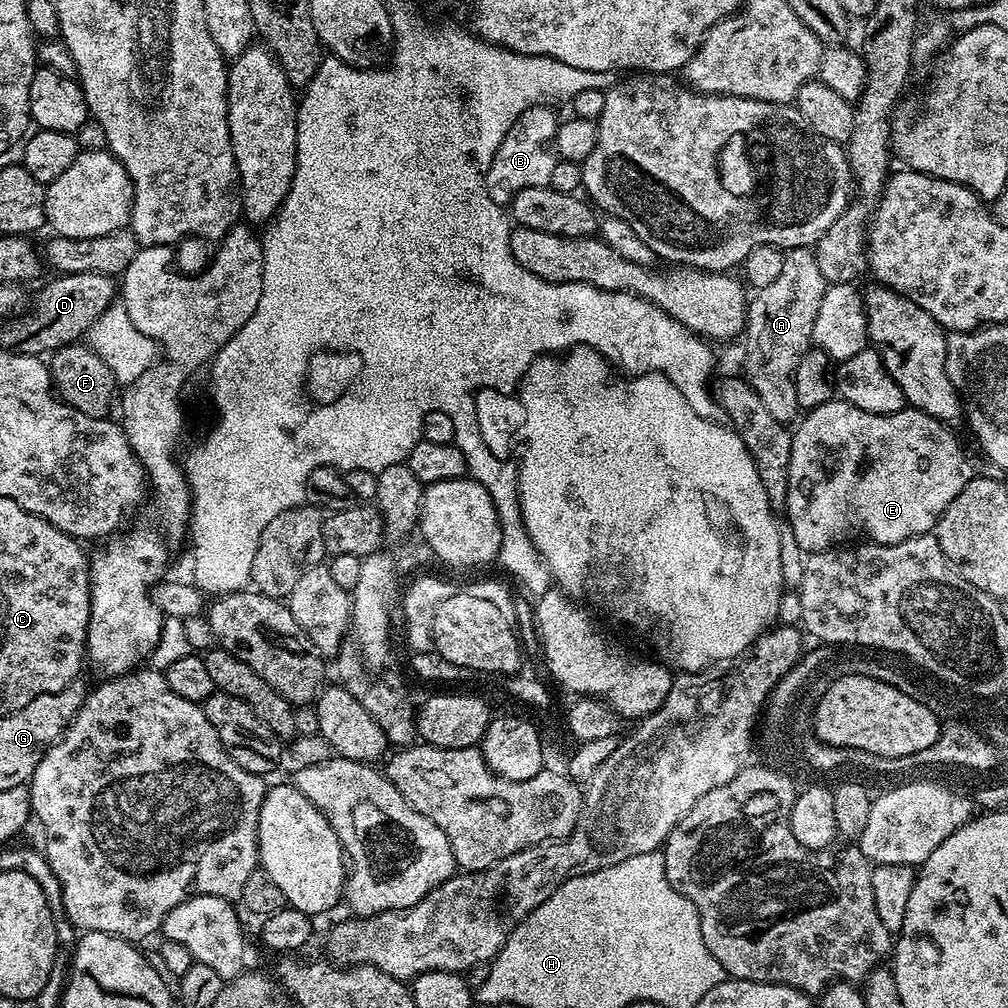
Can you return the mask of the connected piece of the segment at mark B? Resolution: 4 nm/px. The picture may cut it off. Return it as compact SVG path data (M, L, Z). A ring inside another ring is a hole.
M548 106L527 108L516 119L514 126L510 126L506 138L502 138L488 167L488 173L484 176L484 184L494 203L508 206L522 190L548 187L550 173L554 171L557 162L552 147L556 139L558 116L552 111Z

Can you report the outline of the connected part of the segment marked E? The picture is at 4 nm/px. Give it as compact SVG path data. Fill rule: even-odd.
M833 398L822 406L807 409L805 416L808 417L801 419L792 432L783 507L788 512L786 522L805 554L826 552L830 546L851 541L851 536L867 538L873 544L897 544L911 536L931 533L946 506L974 479L972 460L964 453L959 438L948 429L951 427L917 408L906 406L900 412L883 416Z

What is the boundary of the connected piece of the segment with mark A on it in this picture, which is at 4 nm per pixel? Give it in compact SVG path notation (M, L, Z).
M811 247L789 248L784 254L782 274L778 274L778 279L770 282L770 286L759 289L753 295L756 297L748 300L748 341L744 344L742 375L754 394L762 398L762 406L766 406L779 424L785 426L791 425L797 419L796 412L801 411L794 394L792 376L812 344L814 318L818 318L818 306L822 306L825 287L826 281L818 270L815 251Z

